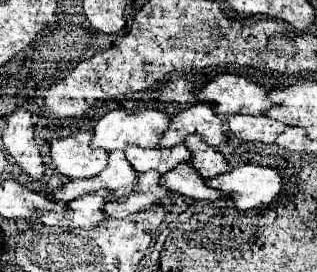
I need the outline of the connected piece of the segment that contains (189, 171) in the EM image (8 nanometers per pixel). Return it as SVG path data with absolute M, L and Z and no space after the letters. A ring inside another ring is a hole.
M181 164L173 170L169 170L167 174L163 174L163 184L177 194L189 196L189 198L197 198L197 200L219 200L223 198L223 194L219 194L219 190L211 188L205 184L205 180L199 176L199 172L195 168L191 168L191 164Z

